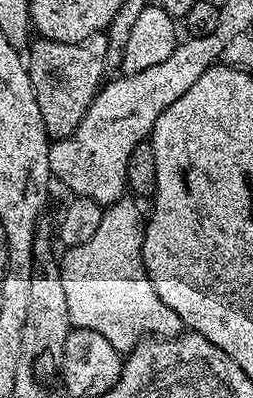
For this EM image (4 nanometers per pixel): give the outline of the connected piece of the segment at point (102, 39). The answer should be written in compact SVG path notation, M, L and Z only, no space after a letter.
M104 33L93 35L91 39L87 39L84 43L59 43L53 39L37 38L31 44L26 55L30 81L36 90L38 109L42 109L42 121L53 140L70 137L74 133L74 129L78 129L86 109L92 104L97 91L105 82L106 74L104 75L104 71L106 72L107 58L108 36Z

